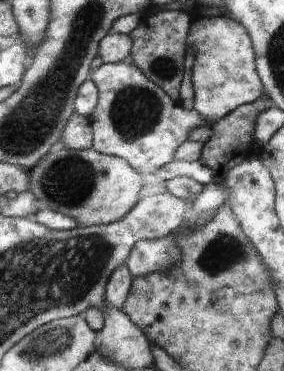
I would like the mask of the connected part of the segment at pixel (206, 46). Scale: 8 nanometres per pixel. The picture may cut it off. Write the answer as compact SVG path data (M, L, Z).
M228 16L200 17L196 20L195 27L191 31L190 41L194 50L194 64L192 67L192 81L194 90L193 108L205 117L206 125L212 125L216 120L228 115L234 108L242 104L249 104L262 98L262 84L256 71L254 44L250 43L250 35L247 28L240 22Z

